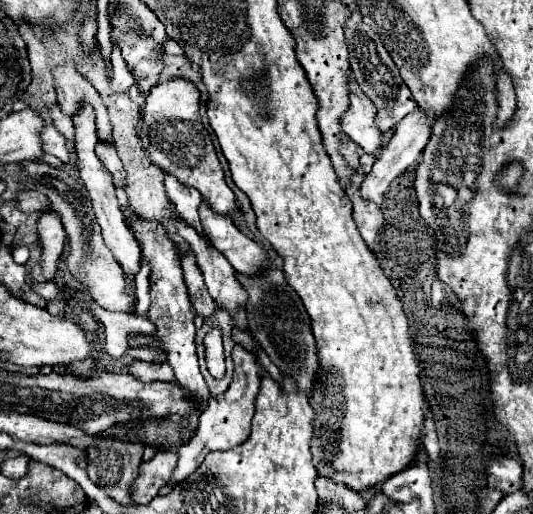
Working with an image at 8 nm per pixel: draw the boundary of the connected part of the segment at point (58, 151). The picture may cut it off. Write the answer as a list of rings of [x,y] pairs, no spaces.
[[[48,125],[48,127],[42,131],[42,139],[44,139],[44,151],[46,151],[46,153],[56,155],[56,157],[58,157],[60,161],[64,161],[64,163],[70,161],[72,151],[68,149],[66,139],[62,137],[62,133],[60,133],[54,125]]]

